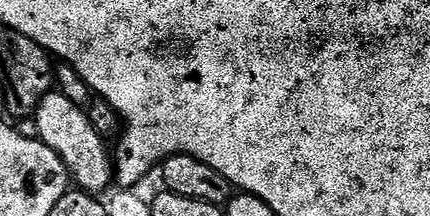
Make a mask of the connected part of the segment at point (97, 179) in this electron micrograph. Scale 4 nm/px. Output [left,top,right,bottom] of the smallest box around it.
[32,90,112,194]

